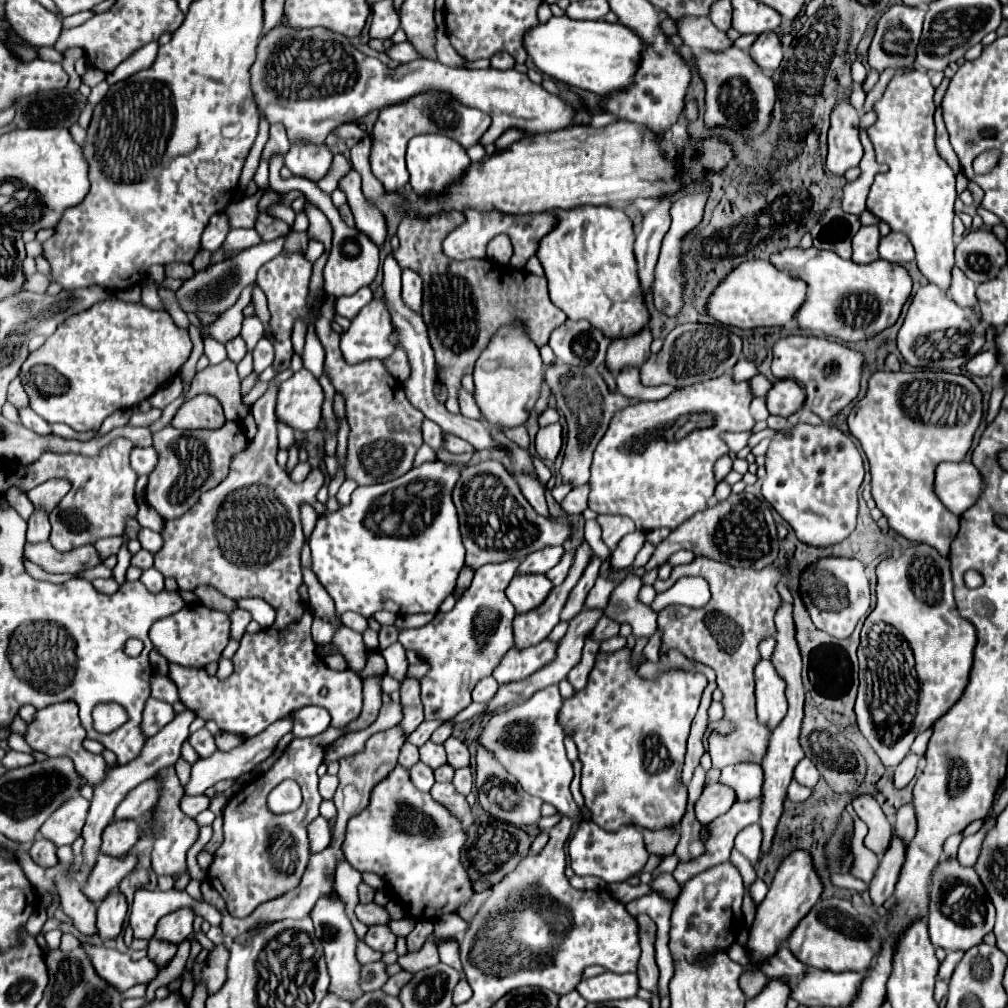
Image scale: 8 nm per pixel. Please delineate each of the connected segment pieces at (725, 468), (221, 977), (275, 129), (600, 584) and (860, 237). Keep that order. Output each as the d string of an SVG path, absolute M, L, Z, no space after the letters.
M722 456L716 460L716 466L714 466L714 476L716 480L720 482L728 472L732 470L732 458L730 456Z
M216 946L214 952L208 954L208 960L204 962L204 966L194 964L192 972L194 972L194 980L206 980L208 984L208 994L214 994L222 988L222 984L226 982L226 962L228 962L228 950L226 946Z
M282 124L270 126L270 140L266 142L266 148L262 152L262 158L270 158L274 154L286 154L290 149L286 128Z
M599 575L595 585L588 593L584 608L600 608L601 610L604 610L606 604L608 604L612 590L614 590L617 585L618 584L610 582L610 580L606 580Z
M862 226L852 238L852 260L856 264L870 264L878 258L878 226Z

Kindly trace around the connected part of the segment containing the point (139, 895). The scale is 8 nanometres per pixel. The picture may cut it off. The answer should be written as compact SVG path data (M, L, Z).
M142 888L142 890L136 890L134 894L129 915L129 926L134 930L134 938L152 938L158 920L184 906L192 908L196 916L202 916L212 926L220 926L220 912L214 910L210 904L194 900L188 892L160 894L160 892L150 892Z

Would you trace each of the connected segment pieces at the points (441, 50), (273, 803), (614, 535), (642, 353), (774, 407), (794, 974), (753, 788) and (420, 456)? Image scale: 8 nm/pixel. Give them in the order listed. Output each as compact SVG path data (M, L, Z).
M438 32L438 44L436 44L436 52L438 52L438 60L446 66L458 66L458 68L466 68L464 58L458 56L458 52L454 50L454 46L450 46L450 40L446 38L444 32Z
M284 780L280 784L280 796L268 796L268 806L274 814L292 812L300 806L300 802L302 802L300 786L294 780Z
M598 516L596 522L602 528L602 540L604 544L614 550L614 546L618 546L620 538L634 532L634 522L630 522L630 518L626 516Z
M646 326L640 334L628 336L628 338L616 338L612 346L608 348L606 366L616 374L618 370L626 366L640 366L644 358L650 356L650 344L652 344L652 332L650 326Z
M786 378L786 380L776 380L766 394L766 408L770 414L776 416L790 416L804 404L804 392L802 388Z
M780 948L778 954L770 956L760 970L768 977L790 976L794 979L802 977L806 973L805 966L790 954L788 948Z
M758 764L726 766L720 774L720 782L734 790L738 802L754 800L762 794L762 768Z
M423 444L415 455L413 466L418 467L425 462L432 462L434 460L437 460L434 450L427 444Z

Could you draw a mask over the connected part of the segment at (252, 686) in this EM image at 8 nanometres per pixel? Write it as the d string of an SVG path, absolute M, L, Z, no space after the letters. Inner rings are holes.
M270 380L270 386L258 402L252 406L252 416L258 424L258 432L252 440L252 444L238 452L230 462L230 472L214 490L200 496L200 500L182 516L176 520L166 520L162 528L164 544L154 554L154 568L164 574L164 578L174 578L178 582L180 590L192 592L198 584L210 584L216 586L220 592L224 592L228 598L246 598L256 596L266 600L276 610L276 620L270 628L264 628L256 634L244 634L240 640L240 646L232 658L234 672L224 682L208 676L204 668L190 668L190 666L174 666L168 664L168 676L176 682L180 700L190 710L196 710L198 716L204 720L214 720L220 730L234 732L244 738L256 736L266 726L276 722L278 718L284 718L292 710L300 706L322 706L332 716L332 726L346 726L350 720L358 718L362 710L362 680L356 672L344 670L344 672L330 672L330 668L318 658L318 648L312 642L310 626L312 626L312 612L306 608L304 600L300 598L300 586L302 580L302 568L300 568L300 552L306 542L302 522L300 522L300 506L310 504L316 514L326 512L326 504L318 502L316 494L324 484L324 474L314 468L310 472L310 480L304 480L300 484L292 482L288 474L276 464L276 452L278 452L278 436L276 436L276 394L278 384L276 380ZM328 688L328 696L322 696L320 690Z

